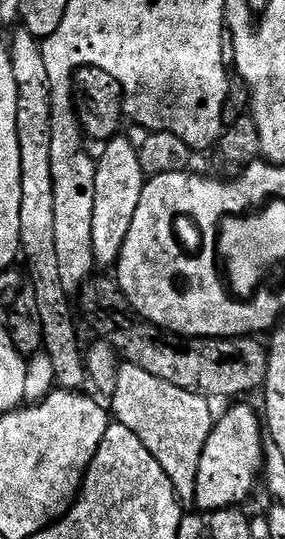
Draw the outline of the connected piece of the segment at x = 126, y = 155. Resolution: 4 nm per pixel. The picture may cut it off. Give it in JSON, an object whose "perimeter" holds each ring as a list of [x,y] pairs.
{"perimeter":[[[117,135],[103,146],[98,155],[94,175],[94,227],[92,228],[92,250],[97,266],[115,266],[122,255],[122,243],[134,223],[134,211],[138,211],[138,199],[142,199],[146,180],[140,162],[140,151],[131,145],[127,136]]]}

